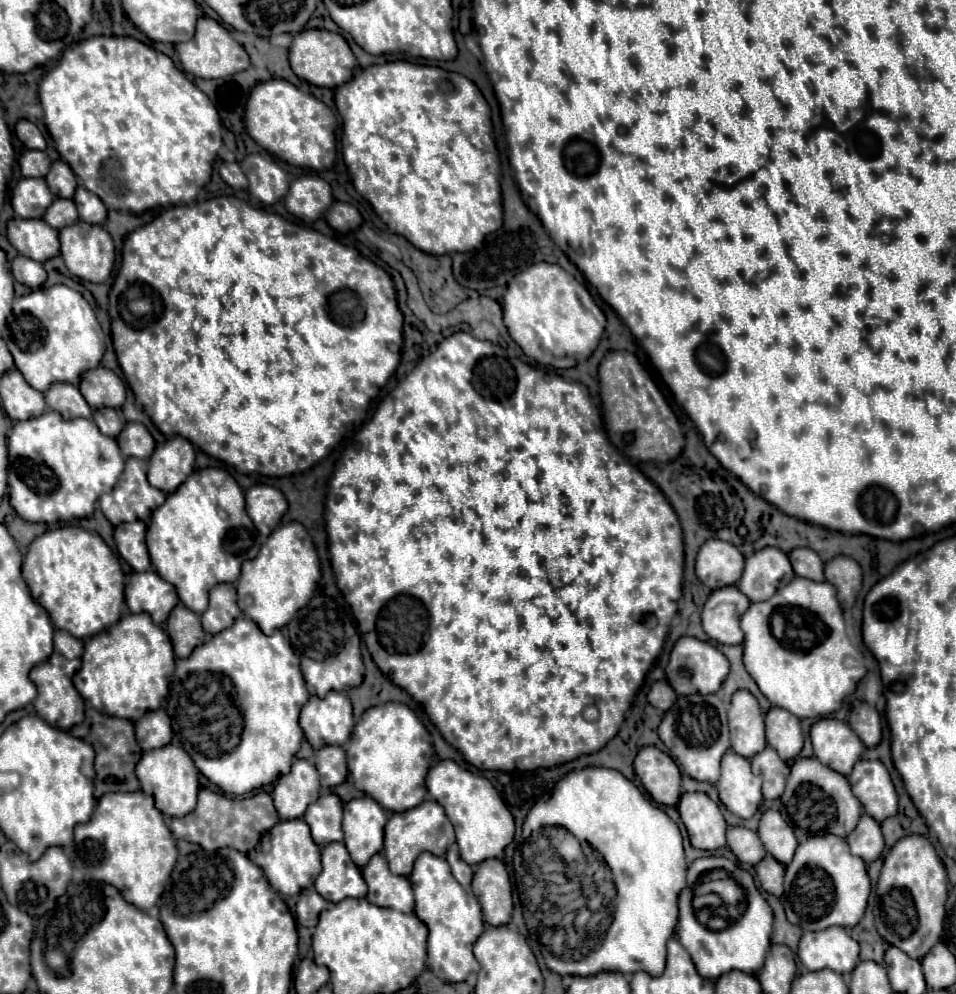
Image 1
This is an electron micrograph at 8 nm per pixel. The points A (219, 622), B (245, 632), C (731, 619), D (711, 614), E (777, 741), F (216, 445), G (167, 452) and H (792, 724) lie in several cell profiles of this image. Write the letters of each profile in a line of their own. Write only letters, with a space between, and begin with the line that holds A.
A
B
C D
E H
F
G

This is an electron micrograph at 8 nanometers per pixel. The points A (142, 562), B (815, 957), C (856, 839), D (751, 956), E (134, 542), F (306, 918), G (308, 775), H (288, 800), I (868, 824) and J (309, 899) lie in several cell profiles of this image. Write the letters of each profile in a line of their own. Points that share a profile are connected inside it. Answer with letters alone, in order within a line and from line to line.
A E
B
C I
D
F J
G H

